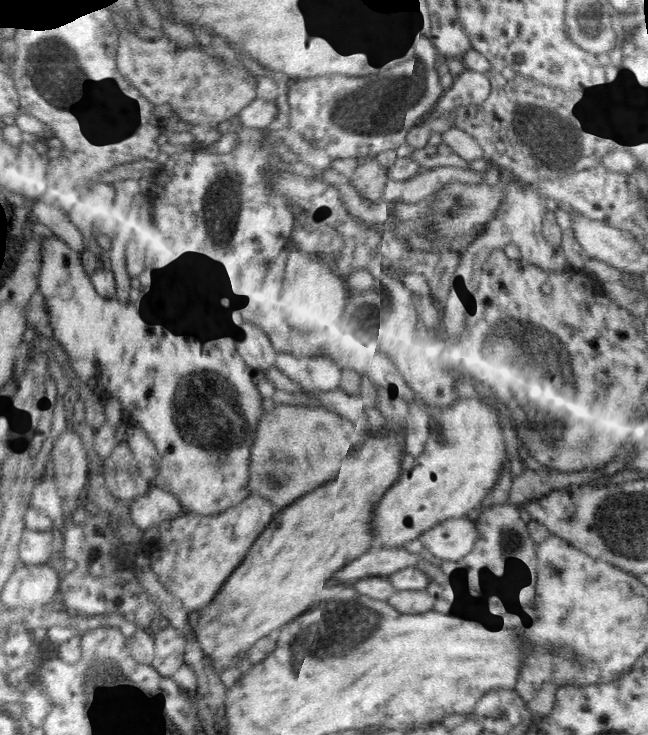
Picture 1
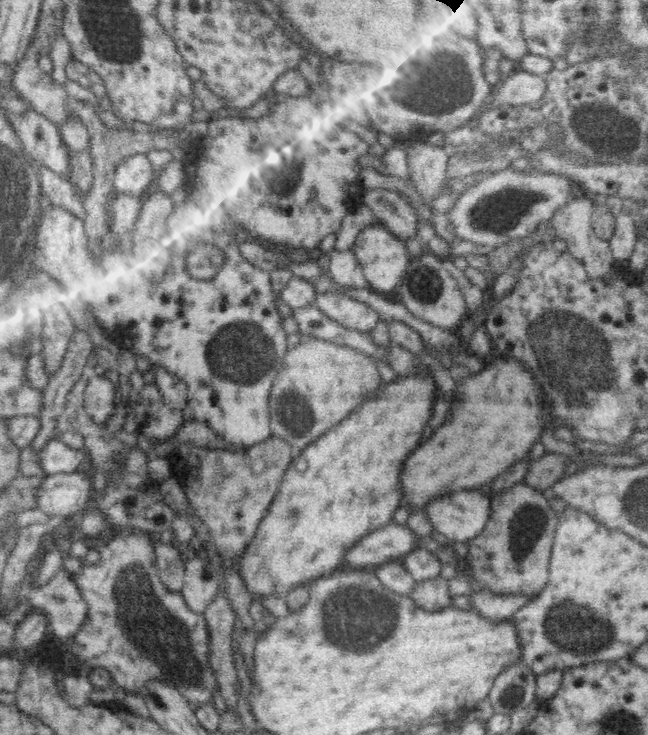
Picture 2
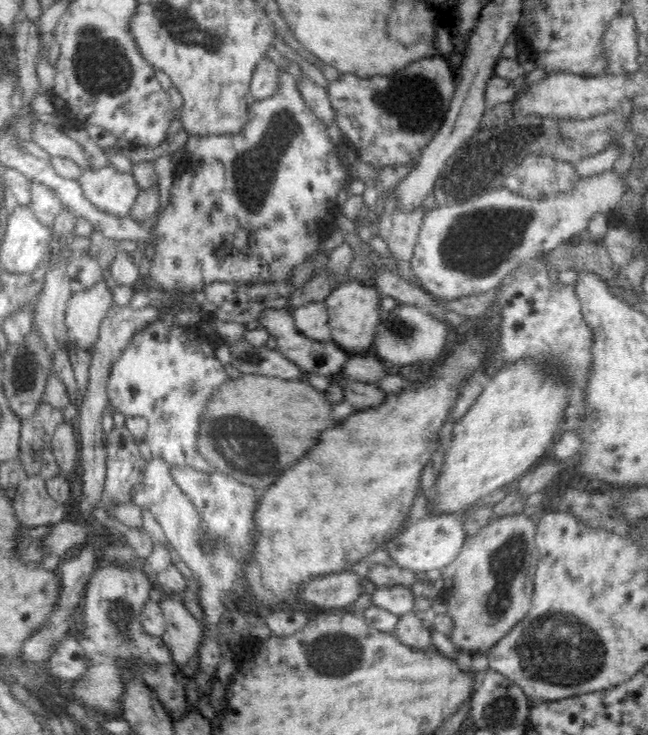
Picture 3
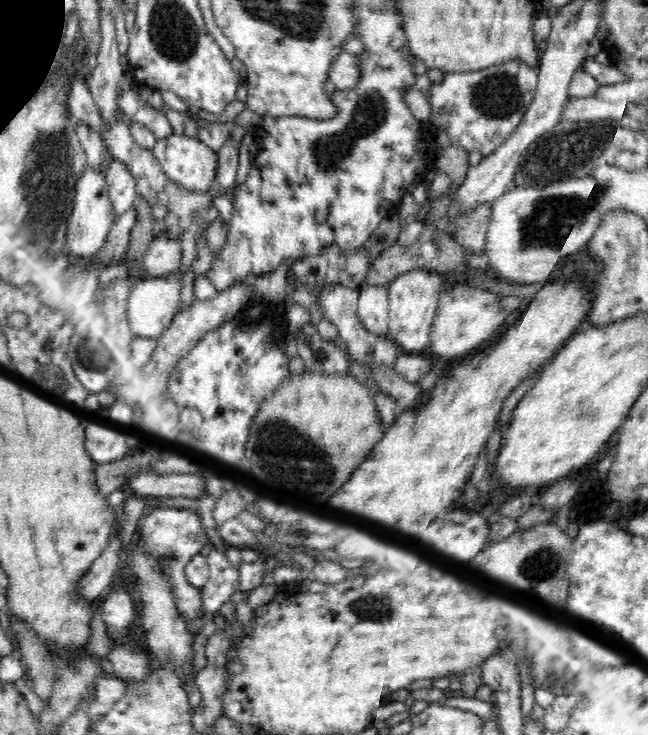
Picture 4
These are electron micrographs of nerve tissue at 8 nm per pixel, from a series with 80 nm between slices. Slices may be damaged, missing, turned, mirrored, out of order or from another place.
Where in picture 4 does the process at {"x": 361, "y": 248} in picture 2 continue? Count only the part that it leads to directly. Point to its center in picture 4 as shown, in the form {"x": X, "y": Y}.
{"x": 413, "y": 296}

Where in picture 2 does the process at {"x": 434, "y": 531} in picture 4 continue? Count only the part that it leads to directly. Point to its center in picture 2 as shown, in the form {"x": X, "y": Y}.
{"x": 460, "y": 517}

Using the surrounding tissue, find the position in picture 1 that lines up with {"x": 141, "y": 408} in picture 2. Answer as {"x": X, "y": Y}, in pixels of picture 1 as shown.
{"x": 111, "y": 480}

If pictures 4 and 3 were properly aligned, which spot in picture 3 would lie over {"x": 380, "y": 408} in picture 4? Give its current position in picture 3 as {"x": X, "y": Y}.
{"x": 325, "y": 402}

